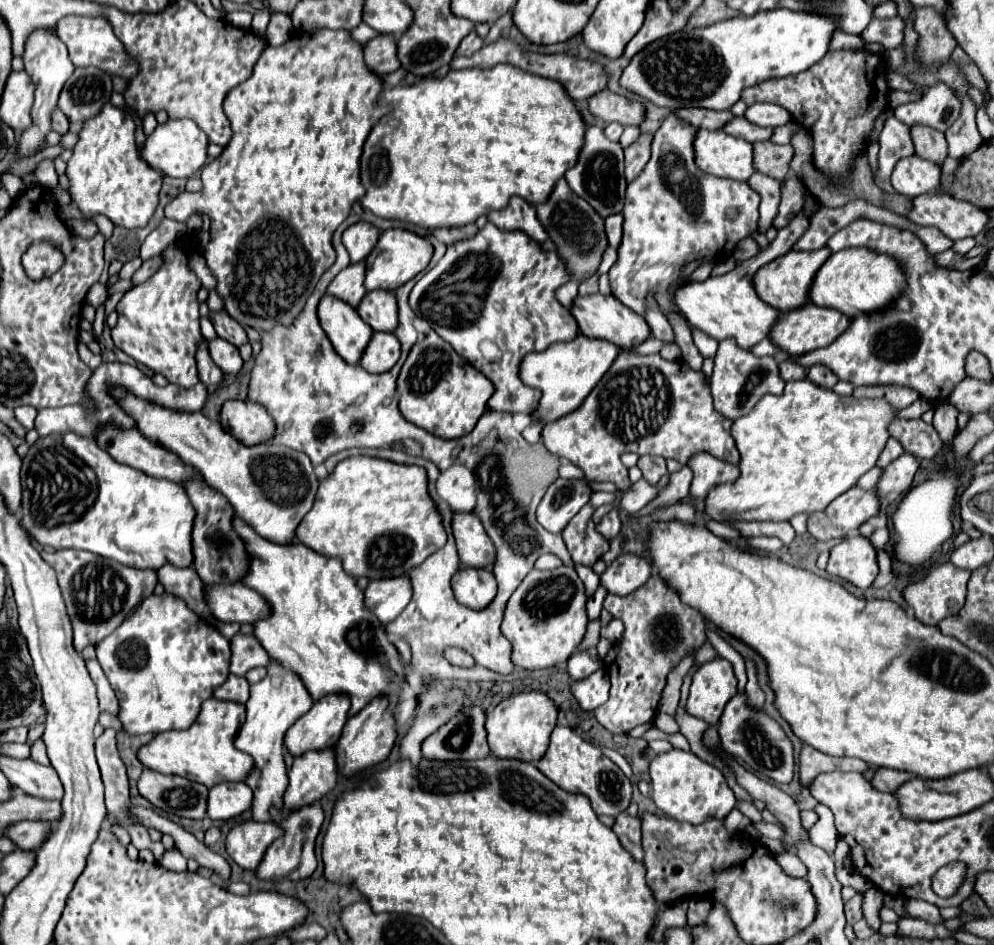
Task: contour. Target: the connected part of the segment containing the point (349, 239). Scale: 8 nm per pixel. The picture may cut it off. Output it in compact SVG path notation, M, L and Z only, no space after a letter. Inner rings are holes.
M356 222L344 230L342 242L352 258L352 264L368 258L368 254L378 242L378 236L380 236L380 230L368 222Z

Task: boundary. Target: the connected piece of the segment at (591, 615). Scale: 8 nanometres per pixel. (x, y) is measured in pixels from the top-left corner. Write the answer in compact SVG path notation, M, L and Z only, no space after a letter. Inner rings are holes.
M602 588L596 590L596 594L588 600L586 608L588 608L588 620L596 620L600 616L600 610L602 610L602 602L606 598L606 592Z

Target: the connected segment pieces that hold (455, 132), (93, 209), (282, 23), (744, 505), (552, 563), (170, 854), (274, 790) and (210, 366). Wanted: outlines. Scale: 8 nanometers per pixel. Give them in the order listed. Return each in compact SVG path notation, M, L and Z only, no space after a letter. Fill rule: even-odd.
M496 64L492 68L466 68L466 70L450 70L446 76L436 78L436 76L428 76L420 82L414 82L412 86L408 84L400 84L394 88L386 88L380 96L378 96L378 106L392 106L392 112L382 116L380 122L372 128L366 144L364 144L364 152L360 158L360 180L362 186L366 188L366 196L360 198L360 206L380 218L388 218L388 220L402 220L402 222L410 222L410 224L418 224L424 228L438 228L438 226L464 226L470 222L476 222L478 216L488 214L492 210L502 210L508 200L512 196L520 196L524 200L528 200L530 204L542 204L548 200L556 180L560 180L564 176L564 172L568 168L572 168L576 164L576 158L580 154L580 148L584 144L584 130L586 124L582 120L582 114L578 112L576 104L570 100L570 96L566 94L566 90L548 78L540 78L534 74L528 74L524 70L512 68L510 64Z
M106 104L102 112L96 118L90 118L84 122L84 128L80 132L80 140L72 150L72 158L68 160L66 176L68 176L68 192L72 196L72 204L80 210L80 214L86 220L92 220L98 214L104 214L110 218L114 226L120 228L144 228L148 220L152 218L156 206L158 206L158 192L162 186L162 174L154 168L150 168L144 160L138 156L138 148L134 142L134 130L136 124L128 112L122 112L114 108L112 104Z
M282 12L270 14L270 24L268 24L266 36L268 36L270 46L282 46L284 42L288 42L290 36L292 36L290 16L288 14L282 14Z
M810 380L786 382L780 396L764 396L756 408L732 424L732 438L740 452L740 476L734 482L714 486L704 498L704 512L722 524L750 520L790 520L796 514L812 514L824 510L836 496L850 490L858 478L874 468L888 436L888 424L896 410L884 400L852 400L852 396L838 396L832 390L820 388Z
M552 554L540 556L540 558L536 560L536 564L534 564L536 570L554 570L554 568L558 568L558 566L562 566L562 560L556 558L556 556L552 556Z
M178 848L166 850L166 852L164 852L164 858L160 860L160 864L162 864L164 868L168 868L168 870L178 870L178 872L186 870L186 858L178 852Z
M270 662L268 676L250 686L250 698L246 702L246 720L238 730L234 740L238 750L248 752L254 758L254 768L250 776L246 776L246 784L250 786L254 800L252 800L252 820L256 822L272 822L270 808L280 808L280 800L284 796L284 788L288 786L288 772L284 764L284 736L286 730L312 708L314 700L308 696L302 680L282 668L278 662Z
M202 340L198 344L198 350L196 350L196 362L198 362L198 376L200 380L206 384L206 386L212 386L212 384L220 384L222 382L222 372L220 368L216 368L216 364L212 362L210 354L208 354L208 346L206 346L206 340Z

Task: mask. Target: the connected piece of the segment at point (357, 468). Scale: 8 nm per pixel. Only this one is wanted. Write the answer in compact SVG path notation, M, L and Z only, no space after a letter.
M350 456L338 462L336 468L324 480L320 480L316 502L298 524L296 538L320 554L334 554L342 558L344 570L350 576L364 576L368 580L408 574L408 570L420 566L432 552L438 552L446 544L442 518L426 492L426 470L420 466L394 464L370 456Z

